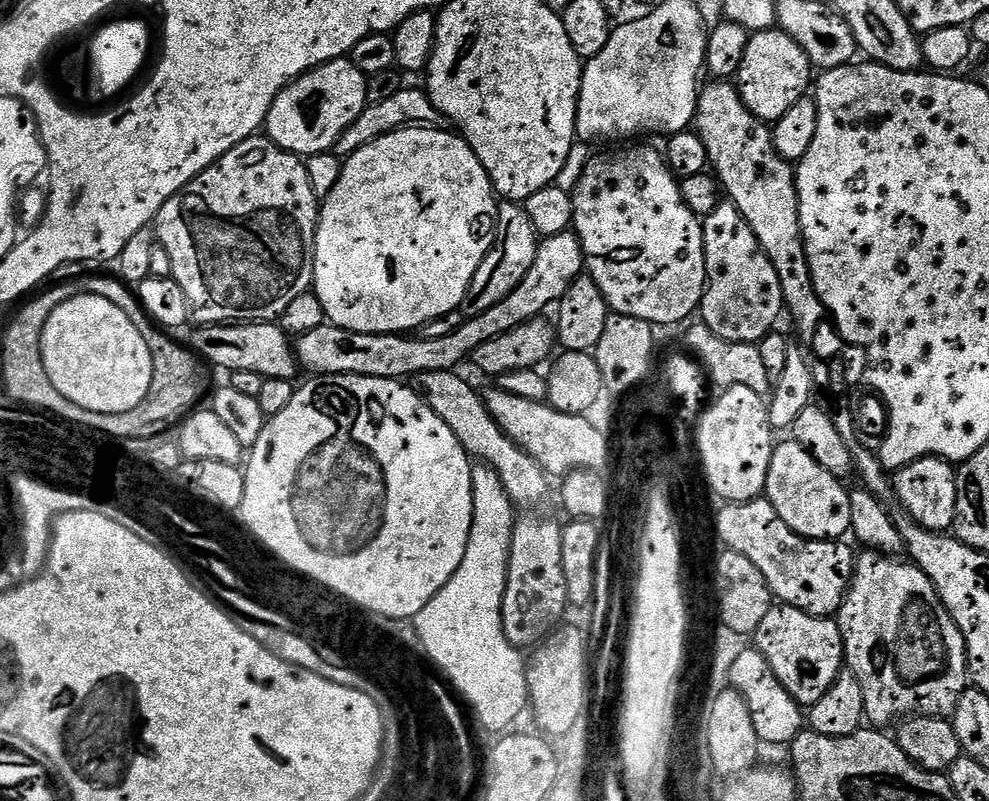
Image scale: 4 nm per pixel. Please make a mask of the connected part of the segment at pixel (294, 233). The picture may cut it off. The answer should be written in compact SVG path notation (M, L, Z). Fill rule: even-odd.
M264 134L238 142L238 146L227 152L220 163L210 165L205 172L195 176L182 191L174 194L174 198L170 198L170 202L166 202L166 206L162 206L162 210L156 215L154 233L159 247L164 248L166 254L170 254L171 277L186 293L186 302L190 302L192 307L192 320L200 326L219 326L229 322L272 322L279 318L286 306L290 306L290 302L298 298L298 294L312 288L320 205L321 201L314 194L314 186L310 186L310 174L306 174L305 161L293 152L282 150Z

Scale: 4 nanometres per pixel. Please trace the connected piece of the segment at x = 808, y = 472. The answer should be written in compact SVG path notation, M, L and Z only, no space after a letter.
M788 438L785 444L773 447L763 495L778 510L778 518L800 536L807 540L843 541L852 531L850 492L844 484L841 477L830 474L795 439Z

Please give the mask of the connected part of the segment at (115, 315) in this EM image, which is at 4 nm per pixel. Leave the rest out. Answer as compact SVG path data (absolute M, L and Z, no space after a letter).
M81 294L62 302L50 314L50 322L46 322L40 349L46 374L58 386L58 394L70 398L82 410L94 410L98 414L134 410L152 385L152 347L142 338L138 326L114 302L101 296Z

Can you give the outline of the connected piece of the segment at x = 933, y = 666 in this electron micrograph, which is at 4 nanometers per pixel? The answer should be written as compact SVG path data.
M861 551L852 571L852 585L838 613L846 668L862 685L864 714L872 726L888 726L884 724L915 715L951 717L970 684L964 636L950 618L946 606L942 606L934 582L930 582L930 578L926 578L924 571L915 564L903 564L900 560L878 551Z

